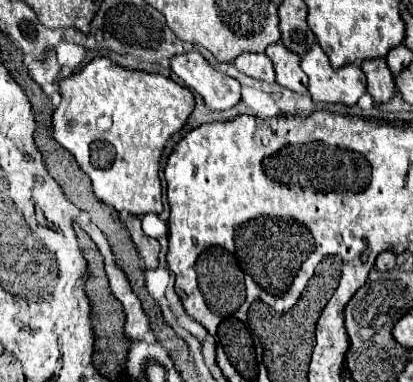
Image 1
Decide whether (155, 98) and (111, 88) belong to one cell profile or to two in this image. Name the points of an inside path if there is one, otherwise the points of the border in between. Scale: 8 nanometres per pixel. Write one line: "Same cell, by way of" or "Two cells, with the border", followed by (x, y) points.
Same cell, by way of (149, 100)

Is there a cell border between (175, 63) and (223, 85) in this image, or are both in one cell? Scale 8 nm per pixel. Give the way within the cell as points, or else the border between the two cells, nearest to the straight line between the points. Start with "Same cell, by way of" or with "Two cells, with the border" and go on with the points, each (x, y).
Same cell, by way of (195, 82)

